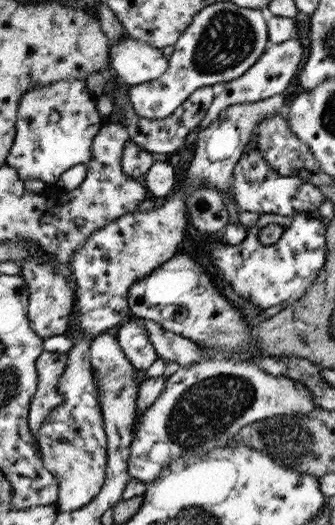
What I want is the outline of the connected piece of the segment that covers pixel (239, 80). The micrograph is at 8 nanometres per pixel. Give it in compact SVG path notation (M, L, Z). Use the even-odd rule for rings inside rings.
M298 37L277 44L268 44L268 47L261 57L258 58L258 61L252 65L244 75L223 83L224 89L222 89L222 93L214 97L207 115L204 117L204 121L200 123L196 133L206 130L206 128L210 126L210 123L214 121L226 107L234 104L263 101L275 97L284 91L292 90L296 85L301 64L304 62L302 59L302 57L304 57L304 49Z

